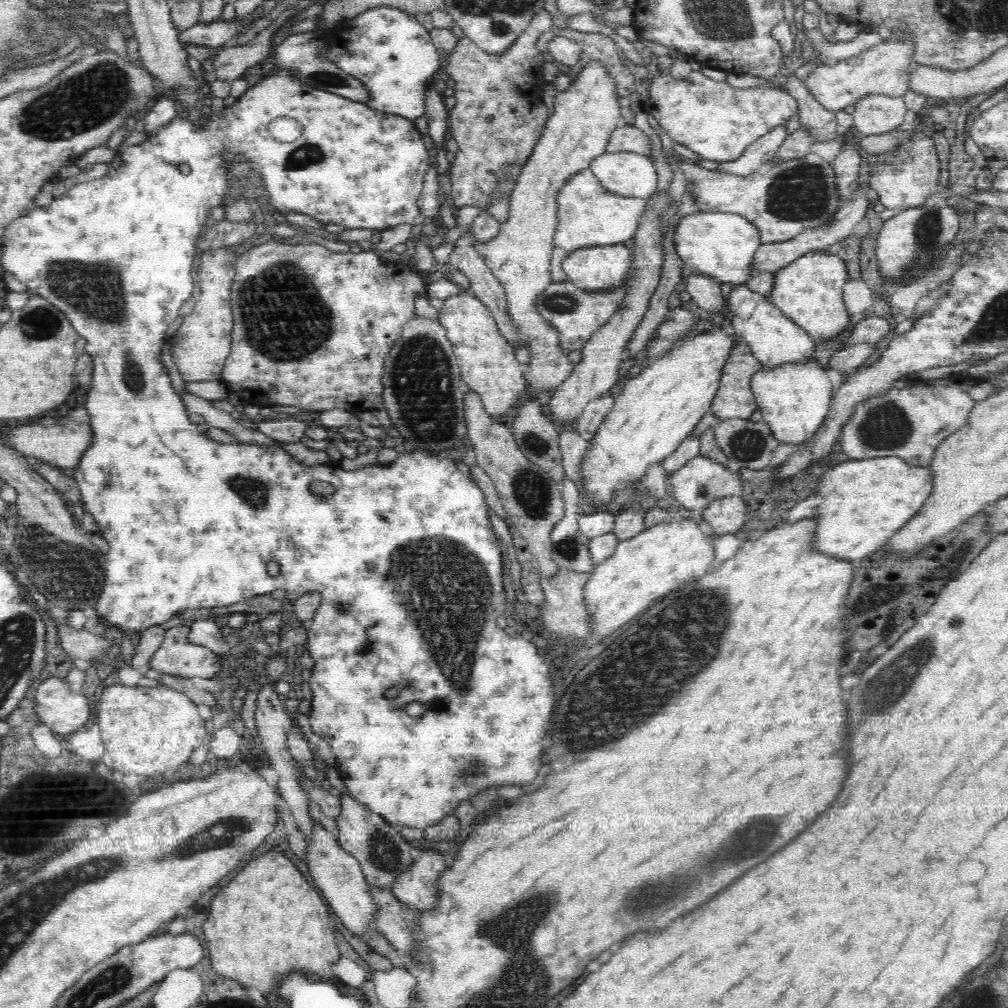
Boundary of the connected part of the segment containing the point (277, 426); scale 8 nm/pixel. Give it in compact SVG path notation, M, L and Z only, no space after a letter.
M291 416L280 419L257 419L257 431L284 444L297 443L306 434L308 424Z

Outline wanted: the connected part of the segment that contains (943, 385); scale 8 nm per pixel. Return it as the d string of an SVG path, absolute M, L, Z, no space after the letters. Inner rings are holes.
M917 379L914 384L872 397L856 408L844 425L840 445L850 459L900 457L910 466L928 467L936 446L962 428L977 402L997 390L986 380Z

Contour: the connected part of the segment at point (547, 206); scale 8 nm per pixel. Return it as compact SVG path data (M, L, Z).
M598 61L587 64L582 71L571 80L570 86L565 91L556 94L553 104L554 112L548 118L544 132L538 142L535 143L529 160L522 167L520 176L516 180L513 191L509 196L508 218L501 224L498 234L490 242L480 242L476 251L484 260L485 265L492 274L503 284L506 291L508 310L512 324L517 326L521 336L522 348L528 348L532 357L525 367L525 381L530 394L536 398L547 400L550 392L558 389L561 384L572 374L574 364L568 359L568 355L562 345L556 329L546 323L540 313L536 312L534 302L536 298L553 283L550 275L550 262L553 252L554 234L558 217L556 214L556 195L560 193L564 184L582 170L587 170L590 163L598 156L607 152L610 136L620 127L621 106L618 103L618 91L616 81L610 77L608 70Z

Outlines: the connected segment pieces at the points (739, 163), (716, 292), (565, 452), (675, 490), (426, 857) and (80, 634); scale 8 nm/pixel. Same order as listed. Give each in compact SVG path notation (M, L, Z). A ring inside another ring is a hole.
M776 126L768 134L764 134L753 144L750 144L736 160L720 162L721 165L714 172L732 174L733 176L750 176L750 174L767 167L767 163L775 158L787 137L786 126Z
M689 271L684 280L685 290L691 299L703 308L712 312L725 313L724 299L718 285L712 282L712 277L704 273Z
M574 425L562 426L560 428L560 451L562 451L562 462L565 476L574 484L580 478L580 462L588 450L589 442L582 438L574 429Z
M698 455L691 458L682 469L671 476L666 477L667 487L676 502L680 502L684 508L691 512L703 512L710 502L716 498L729 497L740 494L742 481L739 473L734 466L722 466L720 463L706 456Z
M423 844L423 850L414 865L398 876L390 887L394 896L410 910L420 912L436 906L436 880L440 872L446 870L444 856L440 852L428 849Z
M56 624L57 636L64 652L72 659L94 661L107 654L114 642L106 639L102 633L74 629L69 625Z

